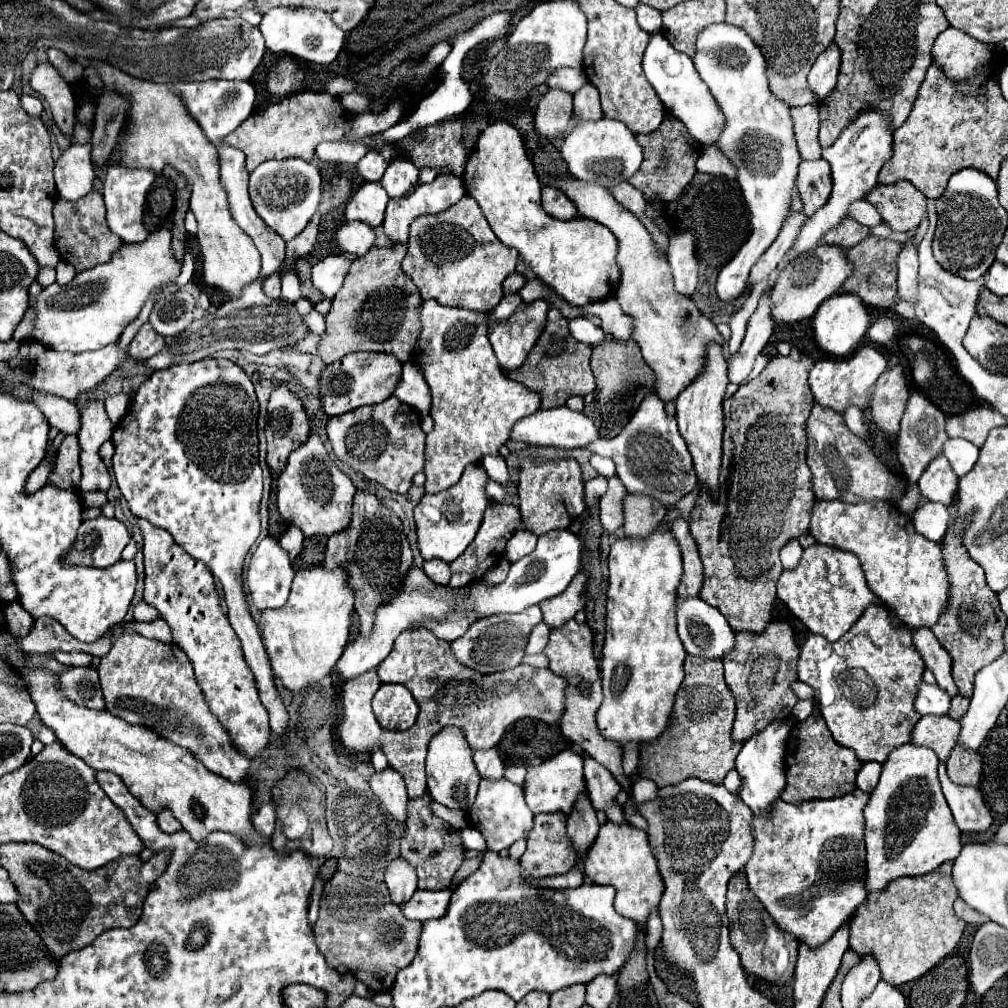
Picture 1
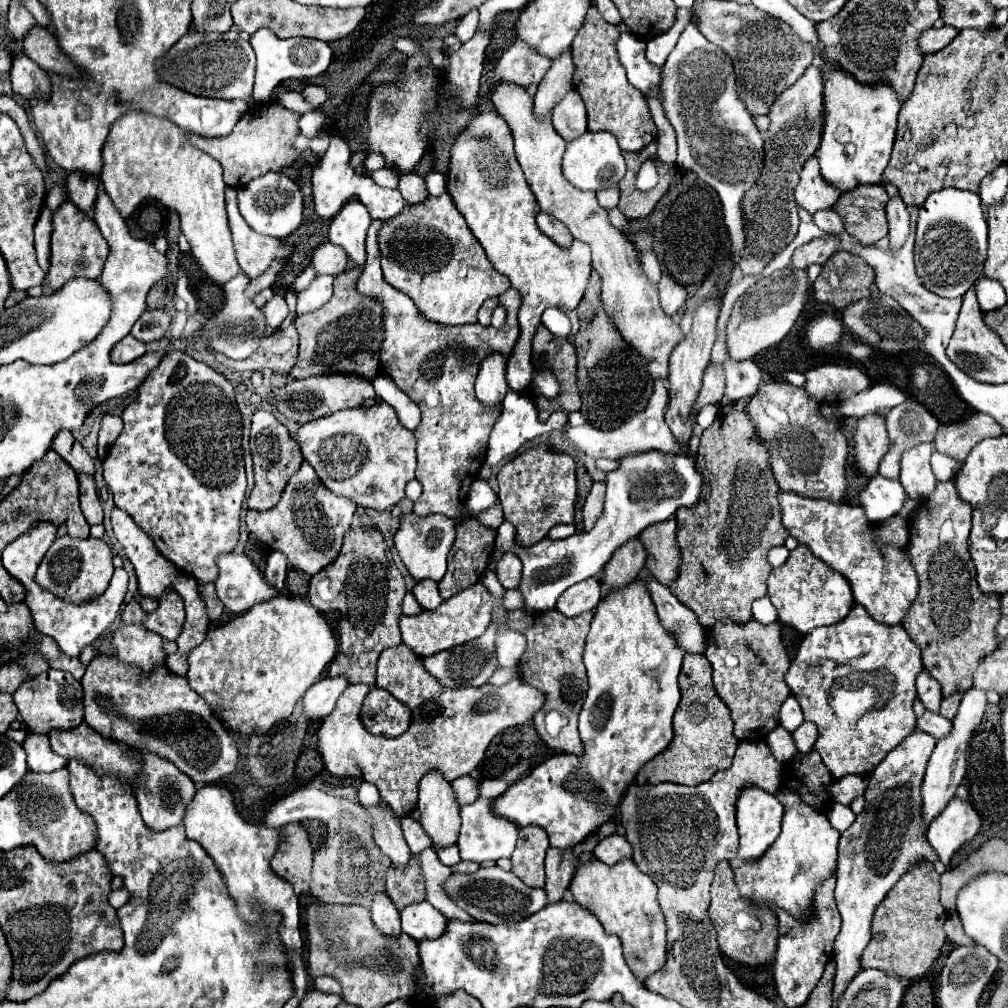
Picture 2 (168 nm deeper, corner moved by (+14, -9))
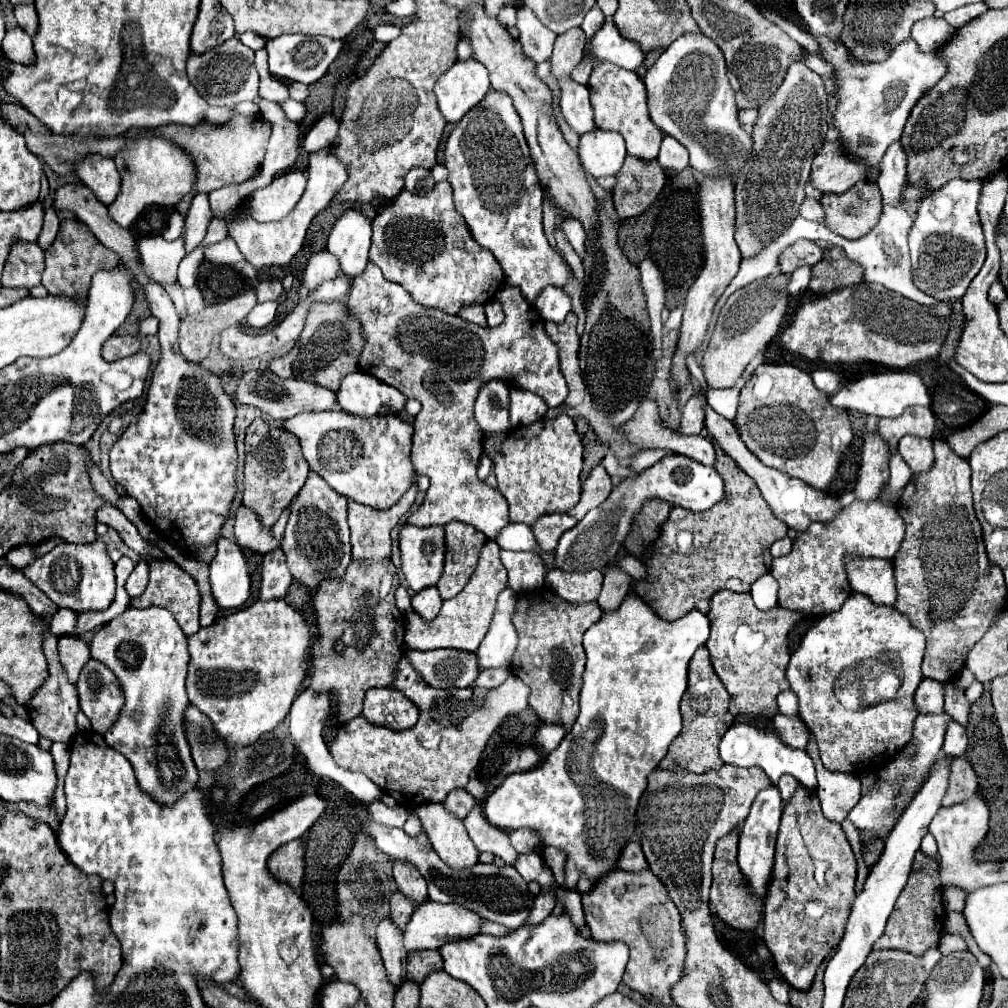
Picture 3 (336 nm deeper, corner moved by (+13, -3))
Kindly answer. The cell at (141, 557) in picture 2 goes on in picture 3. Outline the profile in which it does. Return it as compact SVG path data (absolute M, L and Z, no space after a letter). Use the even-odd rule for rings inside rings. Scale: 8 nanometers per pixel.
M92 464L90 466L90 478L92 478L92 484L94 484L94 488L96 488L96 492L100 494L100 496L104 496L104 498L108 498L110 502L118 502L118 494L116 494L116 490L108 484L108 480L104 478L104 474L100 472L100 468L96 466L96 464Z

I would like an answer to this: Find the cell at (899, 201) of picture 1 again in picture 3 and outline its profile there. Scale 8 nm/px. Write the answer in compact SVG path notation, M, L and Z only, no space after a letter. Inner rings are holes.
M858 182L844 194L822 194L820 204L826 212L824 224L844 238L862 238L878 224L882 212L880 200L874 182Z

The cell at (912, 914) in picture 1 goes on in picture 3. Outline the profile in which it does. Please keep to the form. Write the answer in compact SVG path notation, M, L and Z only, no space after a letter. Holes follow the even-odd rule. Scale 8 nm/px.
M918 850L914 864L912 864L908 884L902 890L902 894L898 896L894 912L886 924L886 930L884 930L882 938L874 944L874 948L894 948L894 950L904 950L904 952L922 956L928 948L938 944L944 914L946 912L942 906L942 886L940 886L940 878L938 878L938 862L936 862L936 858Z

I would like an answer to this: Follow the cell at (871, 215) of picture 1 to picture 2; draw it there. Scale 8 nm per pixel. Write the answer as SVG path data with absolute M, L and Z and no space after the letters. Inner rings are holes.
M833 208L813 214L813 222L827 234L843 234L845 232L845 222L839 218L839 214Z

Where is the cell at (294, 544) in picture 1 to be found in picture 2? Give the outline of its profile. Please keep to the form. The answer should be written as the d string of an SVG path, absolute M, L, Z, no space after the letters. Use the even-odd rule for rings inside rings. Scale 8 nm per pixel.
M277 550L271 552L271 556L267 558L267 568L265 568L267 582L275 586L277 590L281 590L285 582L285 572L287 572L287 558L281 556Z

